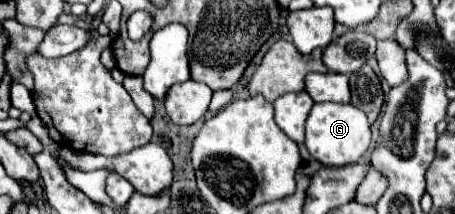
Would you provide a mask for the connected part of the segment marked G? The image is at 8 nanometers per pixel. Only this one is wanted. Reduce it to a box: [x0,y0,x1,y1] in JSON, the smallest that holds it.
[305,103,371,167]

